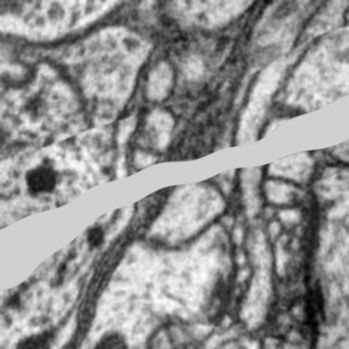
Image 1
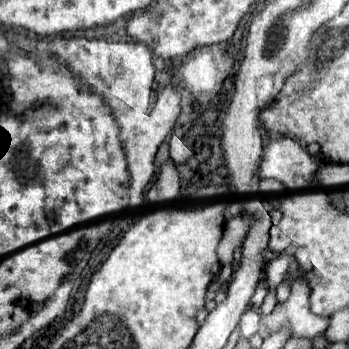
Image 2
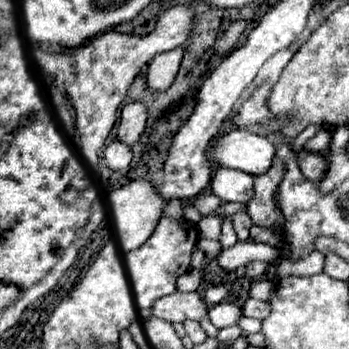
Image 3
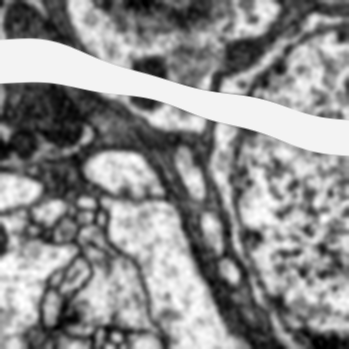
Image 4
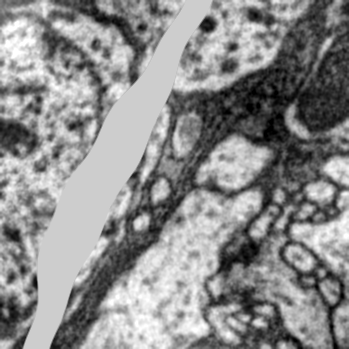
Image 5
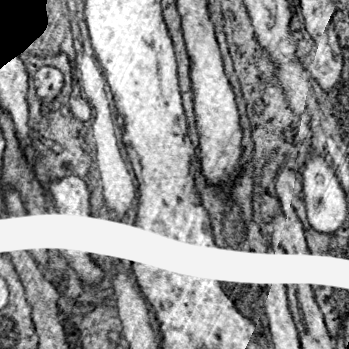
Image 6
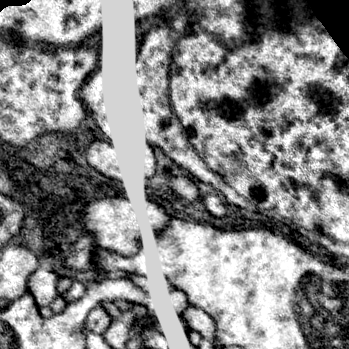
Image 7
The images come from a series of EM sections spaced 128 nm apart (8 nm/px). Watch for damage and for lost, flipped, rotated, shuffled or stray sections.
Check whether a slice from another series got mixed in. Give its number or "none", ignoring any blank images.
6

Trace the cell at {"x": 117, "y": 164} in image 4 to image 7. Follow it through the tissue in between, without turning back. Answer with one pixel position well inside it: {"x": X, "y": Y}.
{"x": 120, "y": 225}

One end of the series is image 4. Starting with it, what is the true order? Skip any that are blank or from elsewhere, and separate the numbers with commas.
4, 5, 7, 2, 1, 3

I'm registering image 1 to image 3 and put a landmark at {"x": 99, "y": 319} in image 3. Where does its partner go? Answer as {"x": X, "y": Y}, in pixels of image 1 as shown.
{"x": 108, "y": 341}

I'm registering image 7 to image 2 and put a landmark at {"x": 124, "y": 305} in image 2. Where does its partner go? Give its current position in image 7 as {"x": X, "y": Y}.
{"x": 286, "y": 284}

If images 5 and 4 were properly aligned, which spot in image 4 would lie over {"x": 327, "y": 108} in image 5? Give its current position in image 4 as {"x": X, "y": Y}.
{"x": 55, "y": 130}

